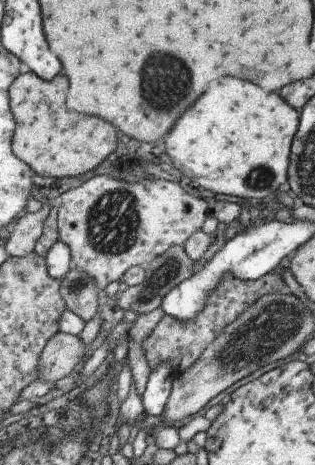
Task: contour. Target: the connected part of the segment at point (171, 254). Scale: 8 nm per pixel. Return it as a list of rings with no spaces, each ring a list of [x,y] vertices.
[[[172,246],[167,252],[160,254],[159,257],[155,257],[145,266],[146,275],[143,282],[128,287],[120,294],[120,298],[115,300],[115,305],[122,308],[124,311],[133,310],[133,312],[137,314],[155,310],[155,308],[159,308],[165,295],[169,294],[172,288],[175,288],[175,286],[191,277],[197,268],[198,264],[187,256],[183,246]]]

